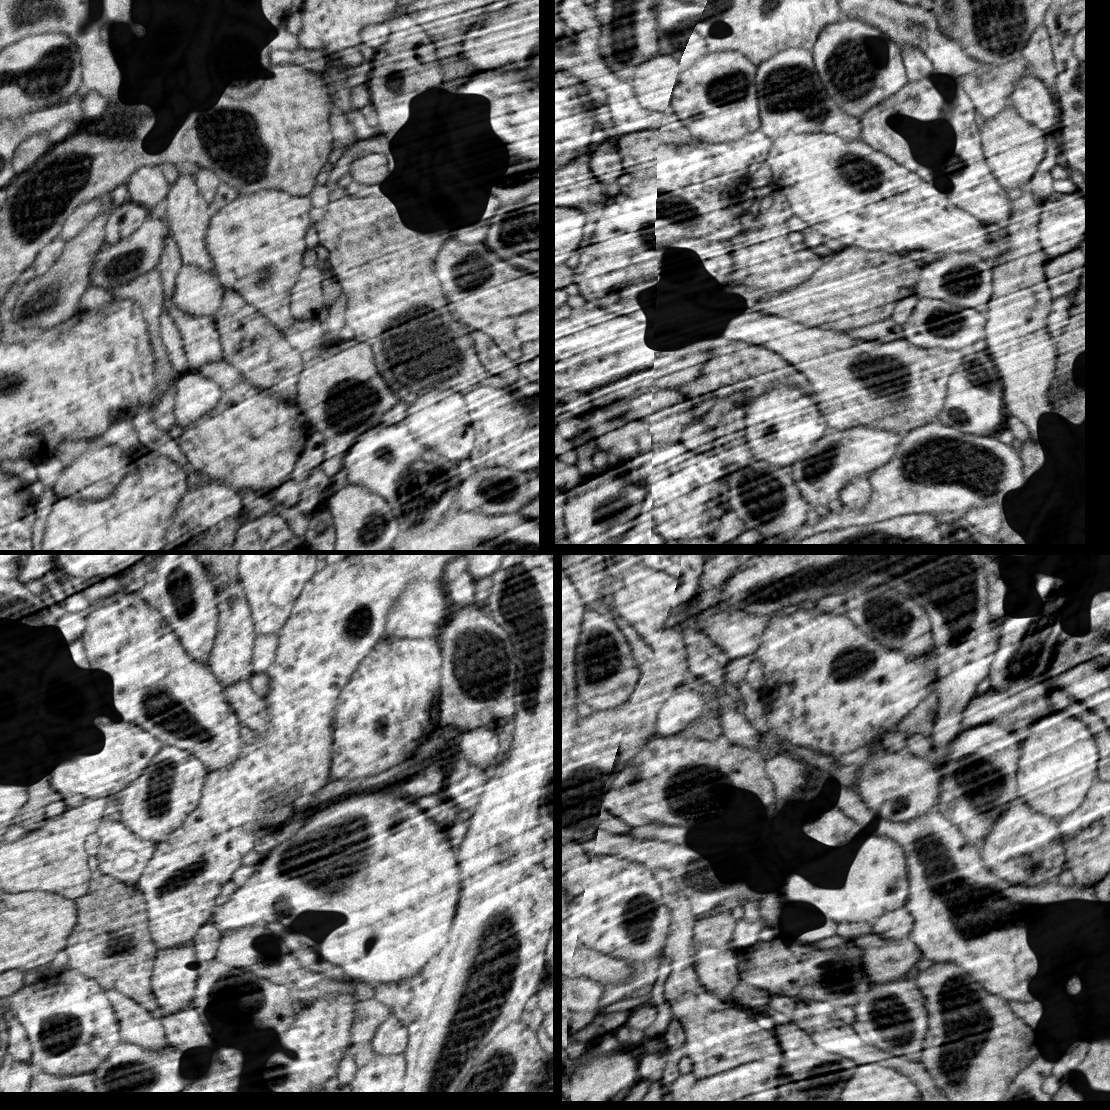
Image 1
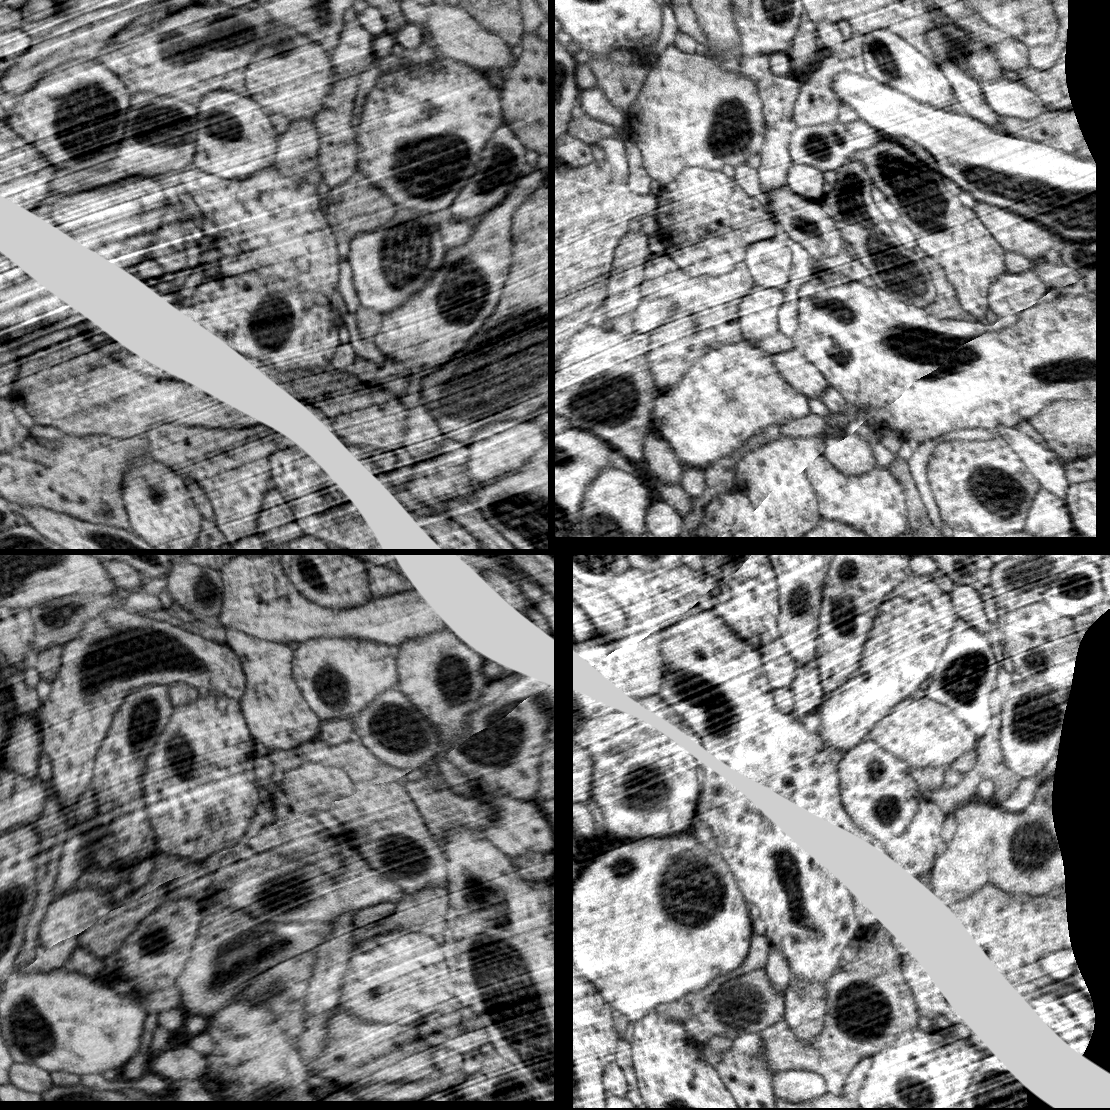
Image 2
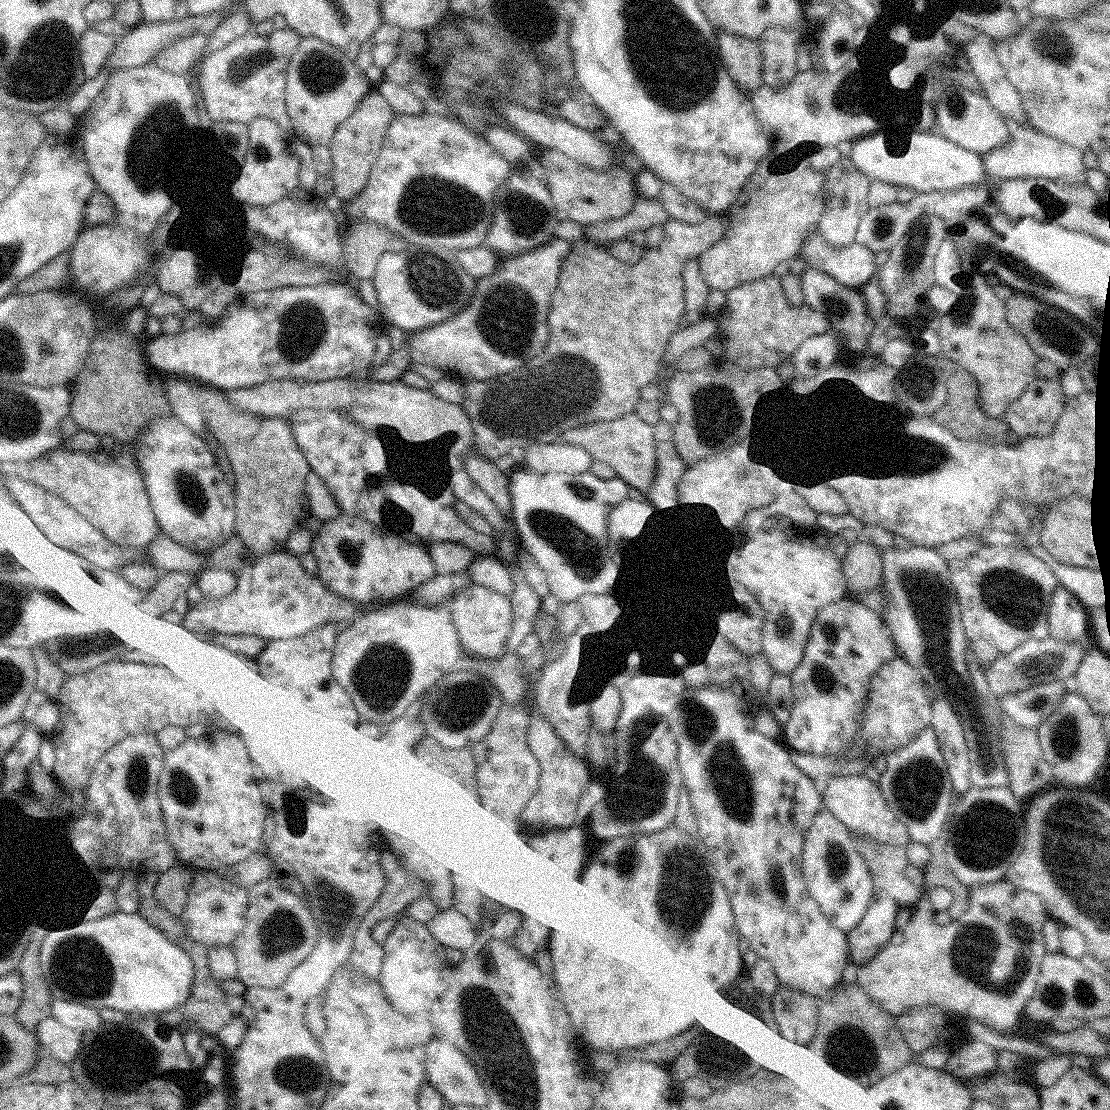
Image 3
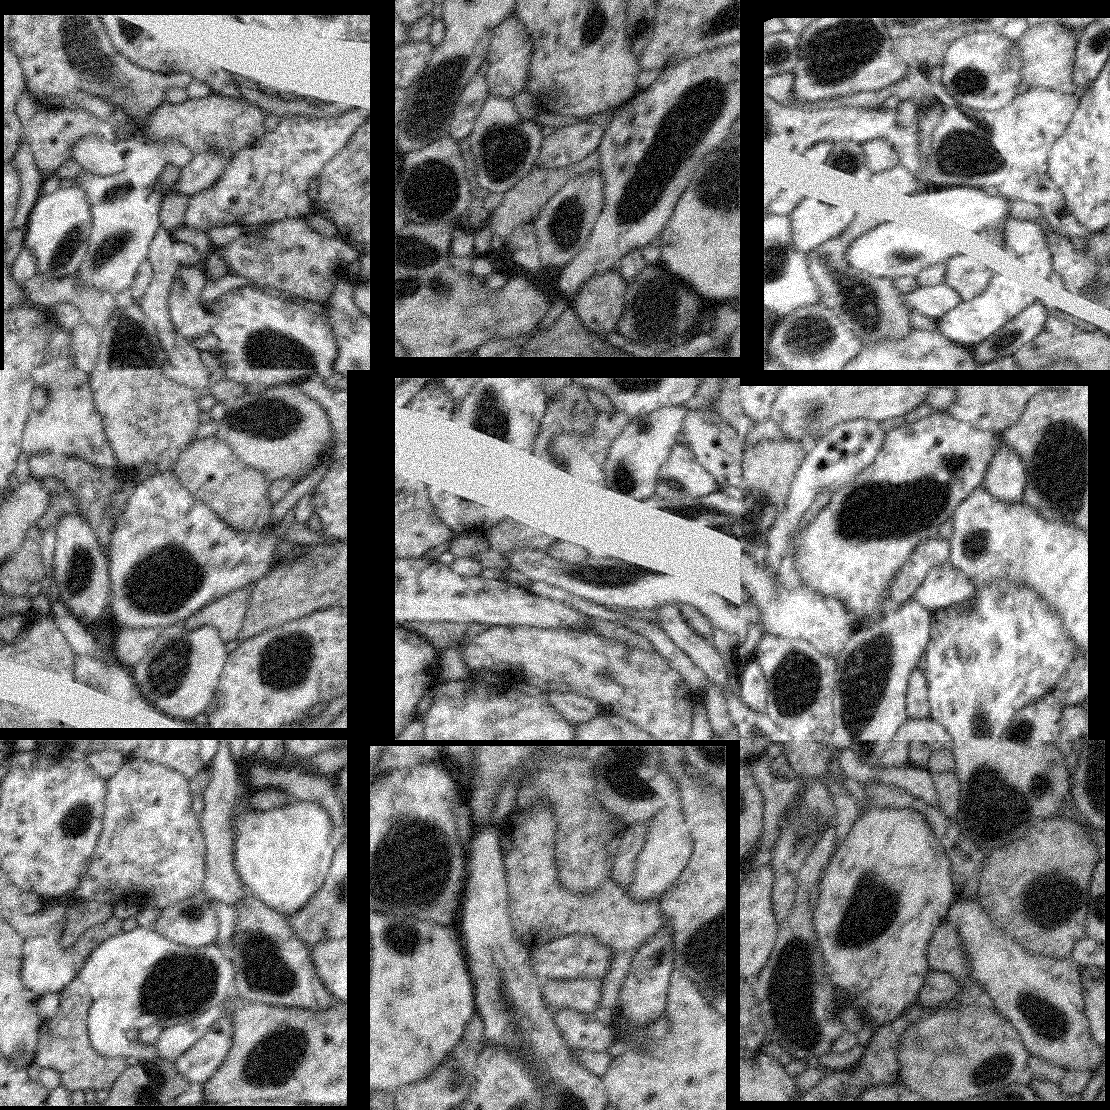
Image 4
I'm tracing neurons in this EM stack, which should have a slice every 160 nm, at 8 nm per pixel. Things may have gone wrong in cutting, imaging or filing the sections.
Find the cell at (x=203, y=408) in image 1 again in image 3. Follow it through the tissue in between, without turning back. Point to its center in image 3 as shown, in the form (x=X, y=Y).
(x=822, y=500)

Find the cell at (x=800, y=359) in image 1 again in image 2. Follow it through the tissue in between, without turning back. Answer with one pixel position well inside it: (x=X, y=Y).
(x=76, y=478)

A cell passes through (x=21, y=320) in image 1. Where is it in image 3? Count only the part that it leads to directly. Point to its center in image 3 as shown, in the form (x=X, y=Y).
(x=906, y=274)

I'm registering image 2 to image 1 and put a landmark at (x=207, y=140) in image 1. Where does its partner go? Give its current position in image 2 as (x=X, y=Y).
(x=756, y=128)

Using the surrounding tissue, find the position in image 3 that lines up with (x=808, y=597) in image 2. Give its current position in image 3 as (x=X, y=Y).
(x=792, y=640)

